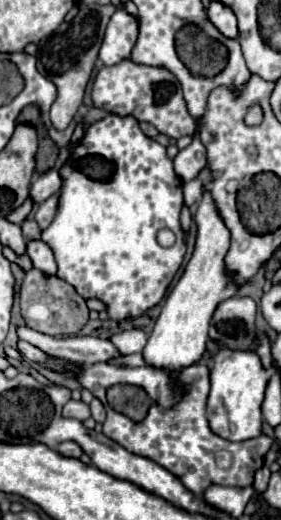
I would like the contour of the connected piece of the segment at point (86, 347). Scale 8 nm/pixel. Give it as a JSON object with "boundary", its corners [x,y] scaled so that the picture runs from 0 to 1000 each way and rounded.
{"boundary":[[[68,629],[60,633],[68,652],[103,656],[110,663],[139,667],[181,687],[203,690],[238,690],[260,698],[295,698],[295,702],[331,702],[331,698],[381,698],[409,687],[431,687],[431,675],[381,652],[352,648],[174,648],[139,637],[117,637],[103,629]]]}

